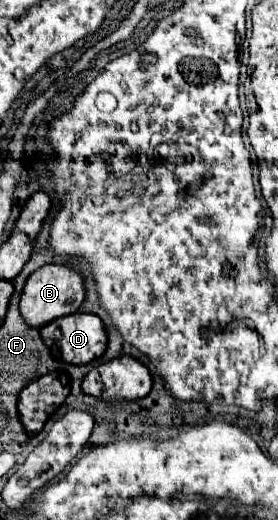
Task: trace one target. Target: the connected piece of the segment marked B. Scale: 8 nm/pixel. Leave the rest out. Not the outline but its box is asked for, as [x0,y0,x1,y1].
[20,265,84,329]

